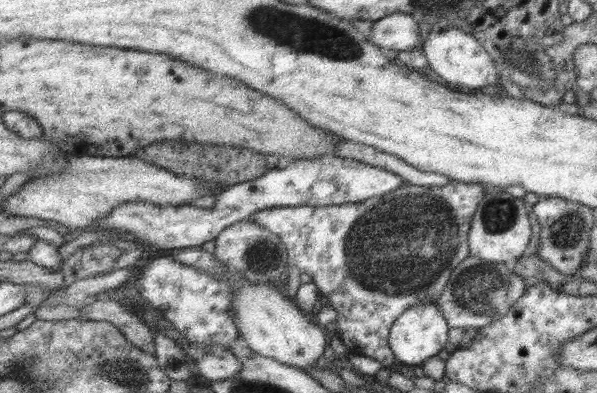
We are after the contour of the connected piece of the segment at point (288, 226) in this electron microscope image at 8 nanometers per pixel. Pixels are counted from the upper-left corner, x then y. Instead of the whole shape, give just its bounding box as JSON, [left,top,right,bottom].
[246,182,485,366]

